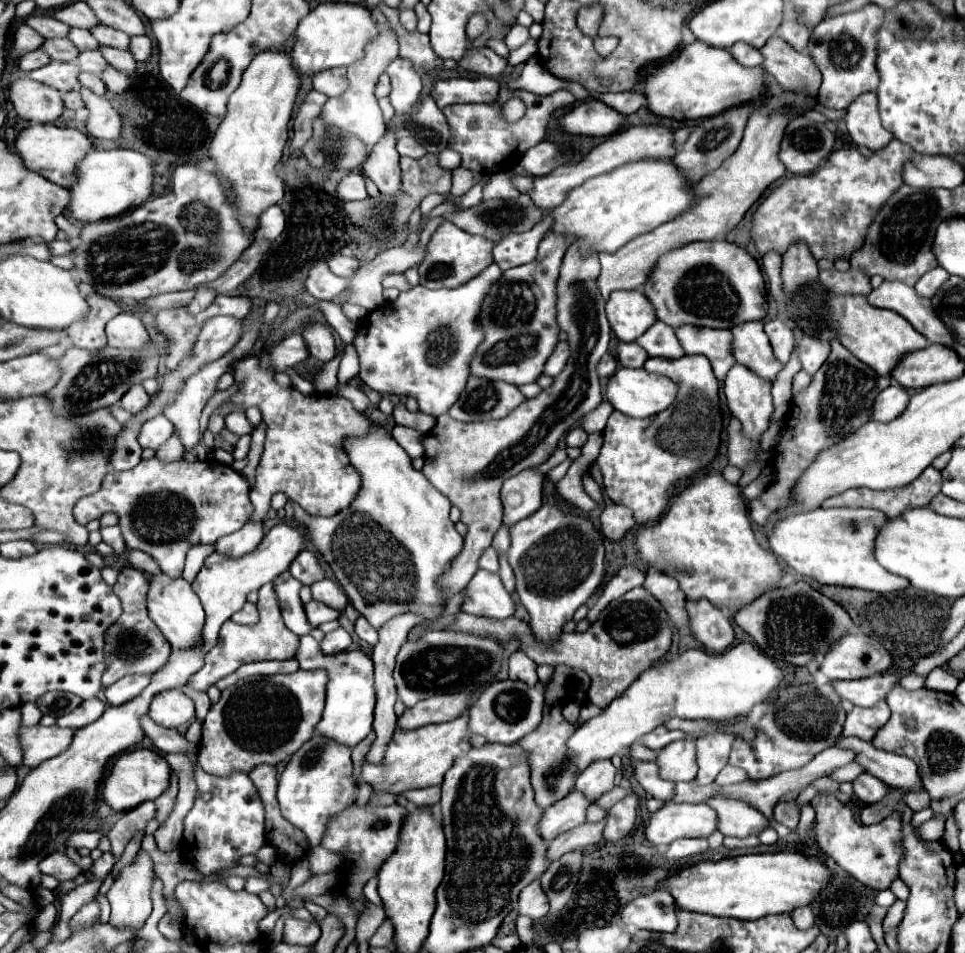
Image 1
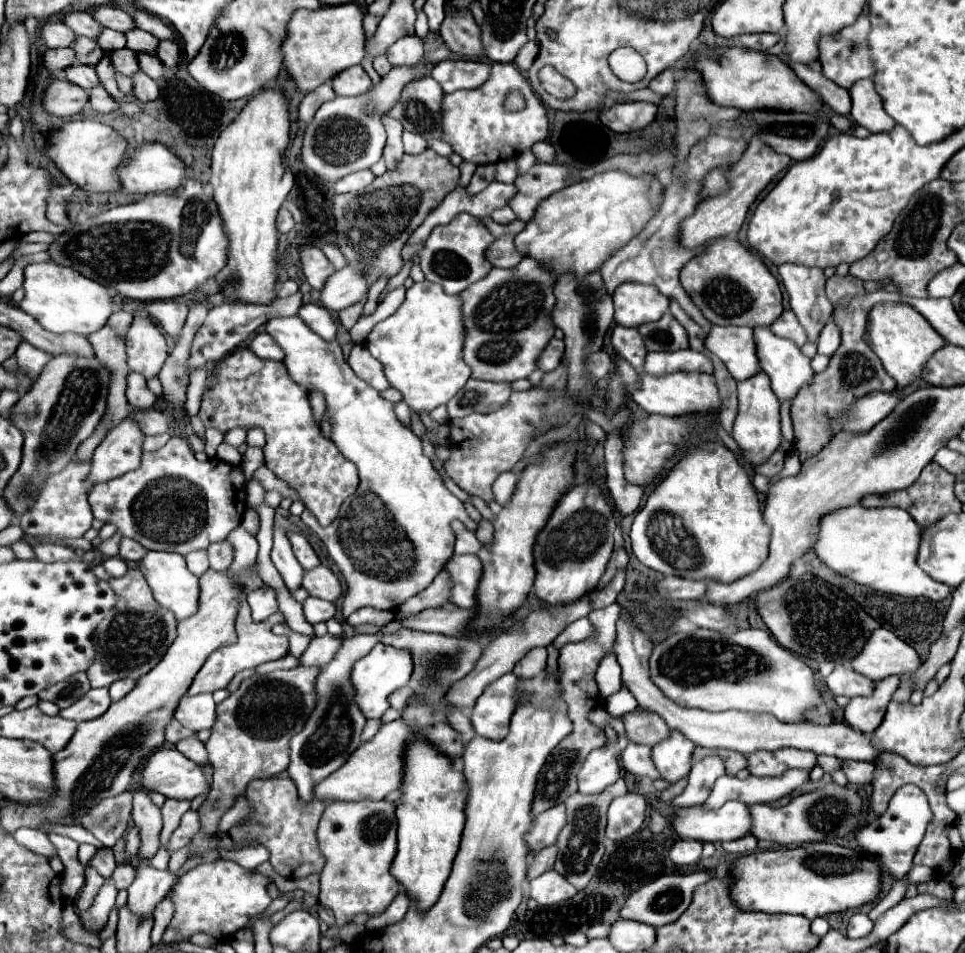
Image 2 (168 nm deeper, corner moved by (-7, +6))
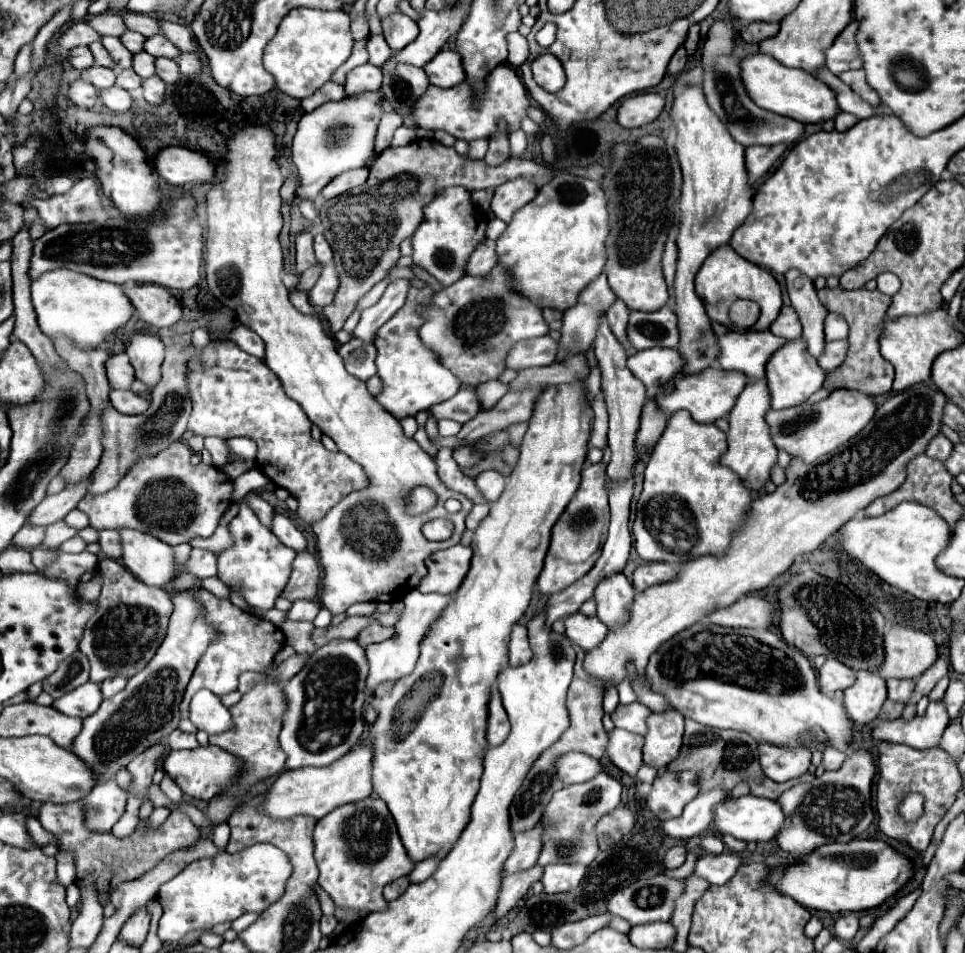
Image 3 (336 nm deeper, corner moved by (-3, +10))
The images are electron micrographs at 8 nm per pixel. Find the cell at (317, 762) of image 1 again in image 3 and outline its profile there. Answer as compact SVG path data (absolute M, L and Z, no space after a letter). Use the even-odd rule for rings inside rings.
M332 641L324 647L318 647L314 651L314 655L310 655L310 659L306 661L306 665L302 667L302 671L298 675L294 675L286 685L284 685L284 697L286 697L286 711L284 711L284 721L282 721L282 733L280 733L280 745L284 749L284 753L288 755L286 759L286 769L300 769L300 767L324 767L334 763L336 759L340 759L342 755L346 755L360 739L362 731L364 731L364 719L362 719L362 709L364 709L364 701L366 701L366 677L368 677L368 665L366 665L366 653L364 649L356 643L356 641Z

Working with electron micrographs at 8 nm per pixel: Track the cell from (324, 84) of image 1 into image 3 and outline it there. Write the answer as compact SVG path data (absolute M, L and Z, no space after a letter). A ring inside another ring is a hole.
M366 63L348 73L348 81L344 87L346 87L346 93L350 97L354 97L354 95L360 95L366 91L378 91L380 83L382 83L380 67Z

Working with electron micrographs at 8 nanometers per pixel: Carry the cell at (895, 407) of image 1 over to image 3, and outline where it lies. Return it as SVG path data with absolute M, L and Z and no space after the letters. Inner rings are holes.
M836 389L830 397L818 403L802 403L780 411L770 409L766 413L766 423L770 427L770 437L776 449L786 451L790 457L800 457L802 461L812 463L860 433L874 417L874 411L876 405L870 395L850 389Z

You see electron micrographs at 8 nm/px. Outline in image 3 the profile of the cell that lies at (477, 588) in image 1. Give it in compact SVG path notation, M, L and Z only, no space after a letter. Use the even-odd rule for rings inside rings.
M460 543L432 553L430 561L426 559L428 573L417 589L421 593L434 592L442 595L456 593L470 569L470 559L472 559L472 549Z

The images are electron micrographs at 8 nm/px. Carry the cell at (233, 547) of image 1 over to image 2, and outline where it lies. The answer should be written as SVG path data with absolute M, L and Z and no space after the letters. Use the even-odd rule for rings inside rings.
M228 539L218 541L208 547L208 557L210 557L210 567L216 571L224 571L232 565L234 561L234 547L230 545Z

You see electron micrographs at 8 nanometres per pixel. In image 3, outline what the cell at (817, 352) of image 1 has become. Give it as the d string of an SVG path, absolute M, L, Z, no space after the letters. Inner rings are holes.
M828 313L824 319L824 333L826 333L826 341L846 339L848 337L848 325L846 325L844 317L836 315L836 313Z

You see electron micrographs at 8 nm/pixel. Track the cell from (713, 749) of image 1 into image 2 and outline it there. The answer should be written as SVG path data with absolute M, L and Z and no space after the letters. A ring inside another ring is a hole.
M716 753L706 755L702 761L694 763L684 793L674 797L674 801L672 801L674 807L680 809L680 807L702 805L706 801L706 797L710 795L710 789L714 787L714 781L722 775L726 775L726 767L722 765L722 759Z

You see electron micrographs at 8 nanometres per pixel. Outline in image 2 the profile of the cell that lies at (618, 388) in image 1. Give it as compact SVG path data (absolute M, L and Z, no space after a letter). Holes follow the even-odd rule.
M640 373L640 383L638 389L634 389L632 393L632 401L646 413L668 415L668 417L686 415L686 413L710 413L720 409L720 397L714 377L706 373L670 373L662 377Z

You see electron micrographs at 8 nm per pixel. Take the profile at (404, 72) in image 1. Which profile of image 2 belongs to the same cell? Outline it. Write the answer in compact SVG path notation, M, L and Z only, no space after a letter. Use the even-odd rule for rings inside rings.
M412 35L412 37L402 37L400 41L396 41L388 51L386 51L386 59L392 65L406 65L406 67L414 67L418 65L418 61L424 57L424 49L422 49L422 41Z

